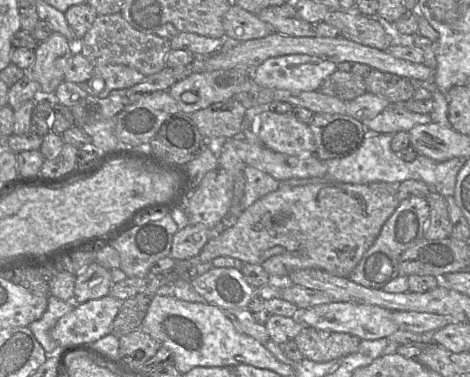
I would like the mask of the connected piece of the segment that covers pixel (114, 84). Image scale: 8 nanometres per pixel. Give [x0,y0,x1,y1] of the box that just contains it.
[80,65,145,99]

